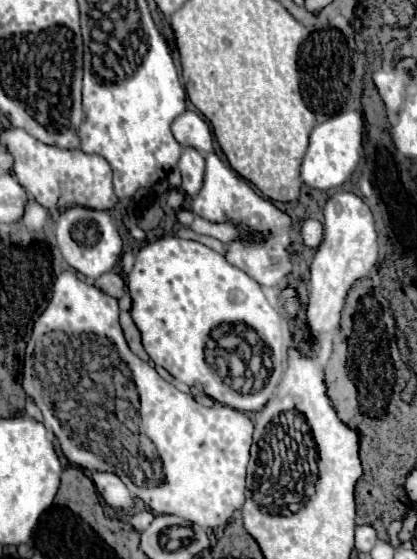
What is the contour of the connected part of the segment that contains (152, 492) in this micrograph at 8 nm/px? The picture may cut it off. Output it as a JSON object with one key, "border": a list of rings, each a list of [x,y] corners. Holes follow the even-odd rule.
{"border":[[[67,270],[55,278],[51,302],[35,322],[33,336],[29,338],[25,348],[21,386],[25,394],[41,408],[43,424],[57,436],[61,452],[69,460],[69,464],[83,470],[117,474],[133,496],[141,498],[151,510],[157,510],[155,514],[175,514],[203,528],[223,528],[233,512],[243,506],[253,422],[243,412],[219,402],[215,402],[213,408],[207,408],[199,404],[191,394],[185,394],[173,384],[165,382],[155,372],[155,368],[151,368],[151,364],[143,362],[129,350],[119,326],[117,300],[103,294],[97,286],[81,280],[75,272]],[[133,390],[139,398],[139,428],[151,438],[163,462],[163,480],[155,486],[133,484],[131,478],[127,478],[127,474],[113,464],[113,458],[105,450],[105,426],[111,426],[111,410],[105,408],[111,408],[113,392]]]}

